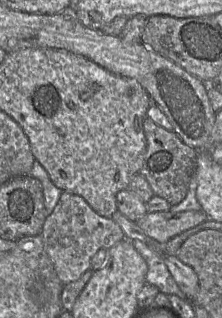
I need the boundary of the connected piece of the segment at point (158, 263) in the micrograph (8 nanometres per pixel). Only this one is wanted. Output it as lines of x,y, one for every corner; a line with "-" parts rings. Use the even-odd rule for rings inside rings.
140,240
130,241
147,263
146,283
157,287
159,292
166,295
185,298
166,266
164,256

